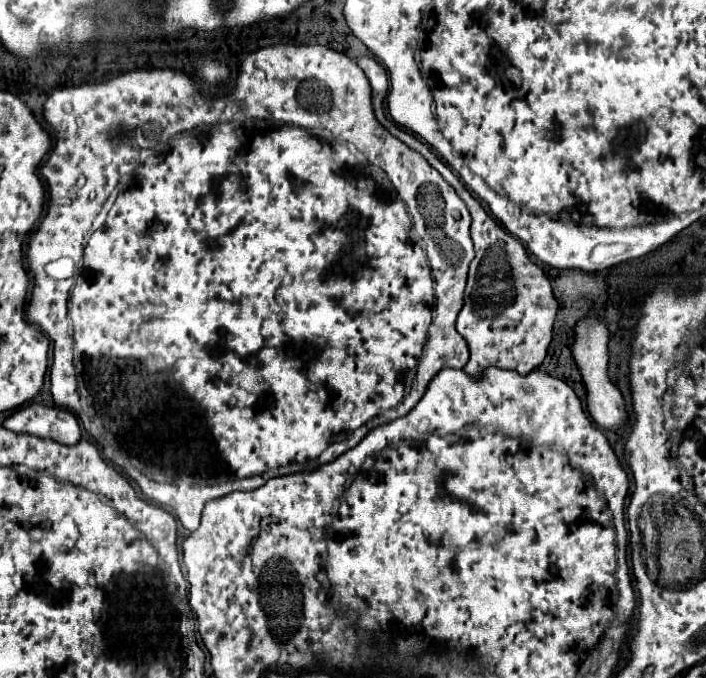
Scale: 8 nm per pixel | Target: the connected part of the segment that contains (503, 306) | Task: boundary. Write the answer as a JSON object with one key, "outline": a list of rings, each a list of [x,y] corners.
{"outline":[[[371,57],[355,59],[357,65],[367,75],[373,87],[373,109],[379,123],[395,135],[399,141],[409,145],[411,149],[419,151],[441,175],[443,179],[457,191],[457,195],[465,201],[473,223],[471,223],[471,239],[475,243],[475,259],[469,265],[469,279],[465,287],[465,305],[457,317],[457,331],[467,341],[471,357],[463,367],[469,375],[481,375],[487,367],[495,365],[499,369],[513,369],[521,375],[533,371],[537,365],[543,363],[549,343],[553,339],[553,323],[557,317],[559,303],[553,297],[551,283],[545,277],[543,269],[533,263],[523,249],[523,245],[509,235],[483,207],[481,203],[467,191],[467,187],[459,181],[459,177],[441,161],[423,141],[413,137],[411,133],[397,127],[385,113],[385,97],[389,89],[389,77],[383,65],[379,65]]]}

